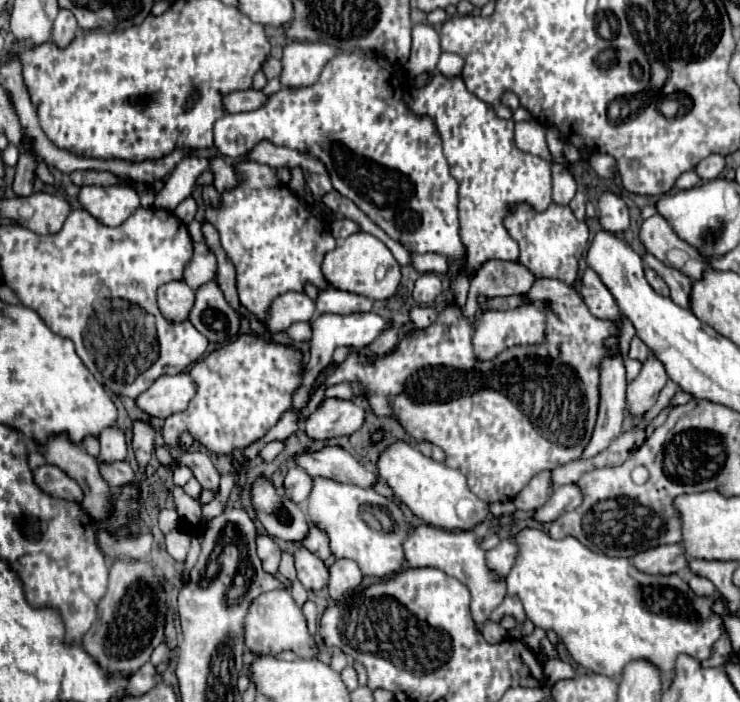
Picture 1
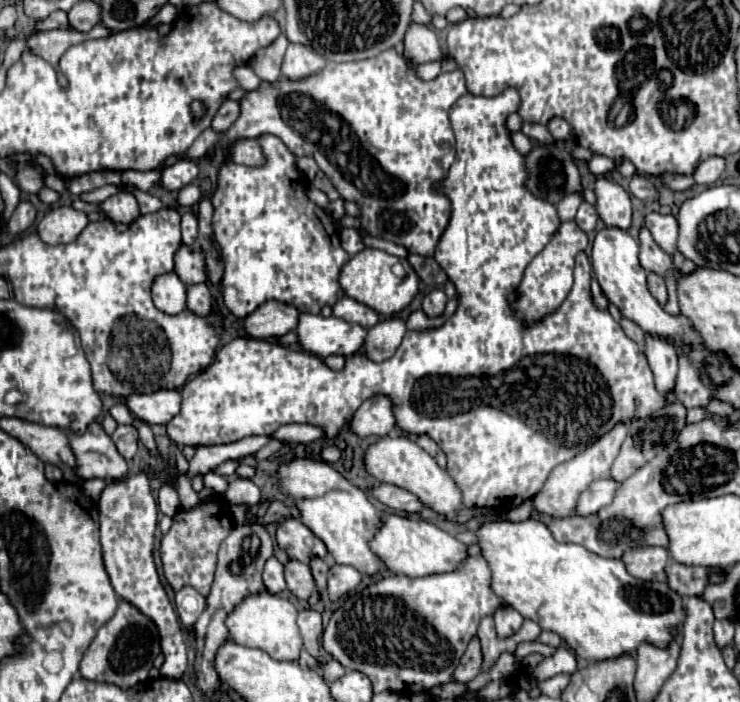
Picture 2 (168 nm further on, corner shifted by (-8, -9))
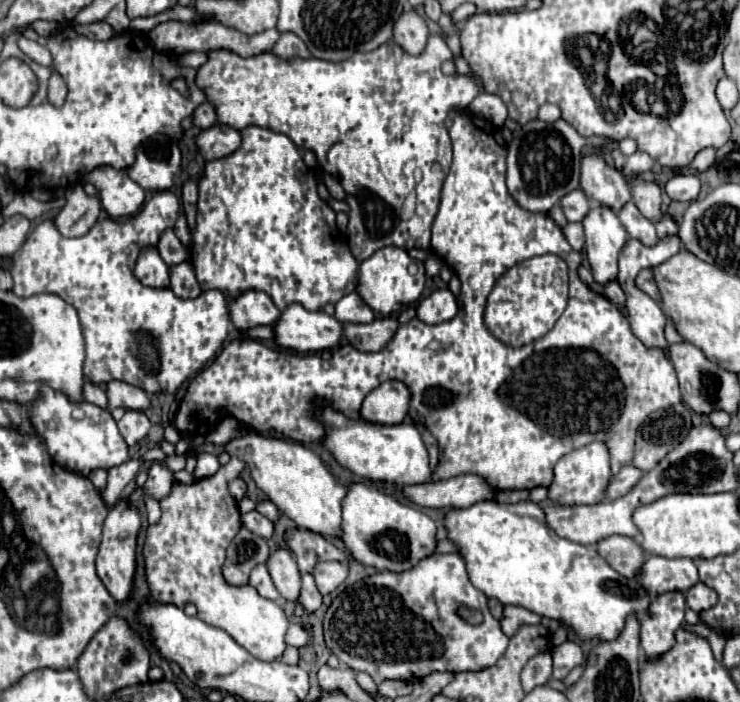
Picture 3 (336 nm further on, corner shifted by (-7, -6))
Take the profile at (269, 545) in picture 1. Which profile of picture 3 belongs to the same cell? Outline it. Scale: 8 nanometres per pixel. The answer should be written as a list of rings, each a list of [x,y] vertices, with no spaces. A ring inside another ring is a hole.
[[[257,565],[251,575],[249,575],[249,585],[257,589],[257,593],[265,599],[271,599],[271,601],[277,601],[279,599],[279,593],[277,589],[273,589],[273,581],[269,577],[269,571],[267,571],[267,565]]]

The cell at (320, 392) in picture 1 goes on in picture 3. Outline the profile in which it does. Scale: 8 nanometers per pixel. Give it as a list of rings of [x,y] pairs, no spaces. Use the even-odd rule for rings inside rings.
[[[231,457],[227,465],[205,479],[197,479],[191,485],[175,483],[171,493],[159,499],[161,519],[147,527],[143,557],[145,579],[149,593],[159,603],[173,603],[185,607],[187,603],[197,607],[197,617],[207,625],[227,631],[243,649],[261,661],[275,661],[285,651],[285,633],[289,619],[285,611],[265,597],[261,597],[251,585],[233,587],[223,579],[221,567],[225,563],[225,549],[229,541],[241,529],[241,515],[237,501],[231,497],[227,485],[239,477],[245,463]]]

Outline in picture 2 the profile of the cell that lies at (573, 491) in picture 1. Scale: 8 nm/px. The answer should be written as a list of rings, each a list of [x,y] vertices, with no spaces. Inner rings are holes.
[[[600,478],[596,482],[592,482],[578,498],[578,504],[574,508],[574,514],[578,516],[590,516],[594,512],[598,512],[602,506],[610,504],[610,500],[614,498],[614,492],[618,488],[618,482],[608,480],[608,478]]]

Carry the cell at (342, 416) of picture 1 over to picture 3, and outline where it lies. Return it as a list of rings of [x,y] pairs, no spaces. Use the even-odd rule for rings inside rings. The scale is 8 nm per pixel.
[[[385,381],[365,397],[361,417],[381,425],[401,423],[409,413],[409,399],[409,387],[403,381]]]

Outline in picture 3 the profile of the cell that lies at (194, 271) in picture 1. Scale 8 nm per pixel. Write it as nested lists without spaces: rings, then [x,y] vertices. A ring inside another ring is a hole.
[[[165,229],[159,237],[159,243],[157,243],[157,251],[161,255],[161,259],[167,263],[167,265],[177,265],[181,261],[187,259],[187,249],[181,245],[181,241],[175,237],[173,229]]]

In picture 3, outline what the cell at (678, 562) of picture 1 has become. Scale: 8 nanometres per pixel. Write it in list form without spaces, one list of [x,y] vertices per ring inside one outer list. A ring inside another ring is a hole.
[[[611,535],[597,541],[597,553],[623,577],[633,577],[645,561],[645,551],[637,541],[623,535]]]

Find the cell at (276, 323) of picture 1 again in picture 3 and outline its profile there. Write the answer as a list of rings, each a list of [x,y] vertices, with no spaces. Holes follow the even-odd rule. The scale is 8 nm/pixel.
[[[255,289],[243,291],[239,297],[227,299],[227,307],[229,307],[229,319],[237,329],[273,325],[281,313],[267,293]]]

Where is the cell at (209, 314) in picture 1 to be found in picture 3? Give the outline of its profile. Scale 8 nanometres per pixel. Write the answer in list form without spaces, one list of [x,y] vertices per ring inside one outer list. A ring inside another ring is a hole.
[[[189,261],[171,265],[169,277],[171,277],[169,287],[173,289],[173,293],[177,293],[177,297],[193,299],[201,293],[201,287],[197,285],[197,279],[195,279],[195,273],[193,273],[193,267],[191,267]]]

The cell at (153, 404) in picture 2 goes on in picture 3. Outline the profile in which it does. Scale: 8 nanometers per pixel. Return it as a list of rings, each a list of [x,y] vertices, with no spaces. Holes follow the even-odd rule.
[[[109,381],[105,385],[105,393],[109,409],[123,407],[123,409],[145,411],[149,407],[149,395],[143,389],[137,389],[135,385],[129,385],[125,381]]]

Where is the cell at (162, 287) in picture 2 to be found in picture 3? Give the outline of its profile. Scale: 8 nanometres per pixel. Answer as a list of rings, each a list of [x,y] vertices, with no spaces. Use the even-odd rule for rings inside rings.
[[[153,245],[141,249],[133,273],[143,285],[149,285],[149,287],[169,285],[169,267],[165,265],[165,261],[161,261],[157,247]]]

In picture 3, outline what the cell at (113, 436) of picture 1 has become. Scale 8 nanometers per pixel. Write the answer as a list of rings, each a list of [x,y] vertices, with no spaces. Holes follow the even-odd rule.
[[[129,409],[125,411],[123,419],[117,425],[129,447],[135,445],[137,441],[141,441],[151,429],[151,421],[147,419],[147,415],[143,411],[129,411]]]

